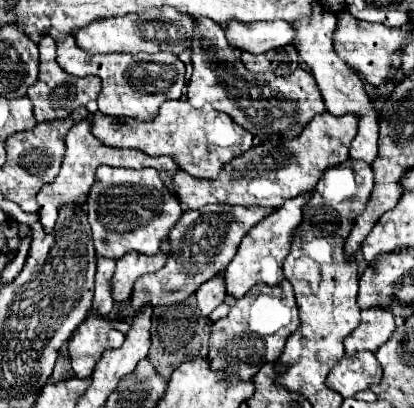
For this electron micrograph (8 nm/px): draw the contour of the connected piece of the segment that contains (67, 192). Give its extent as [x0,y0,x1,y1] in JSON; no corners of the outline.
[37,120,177,232]

